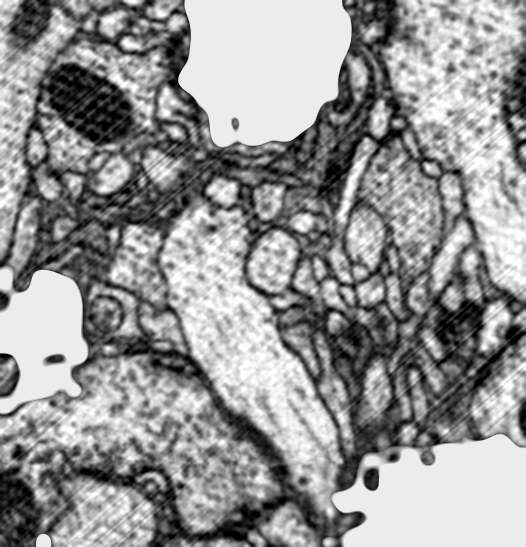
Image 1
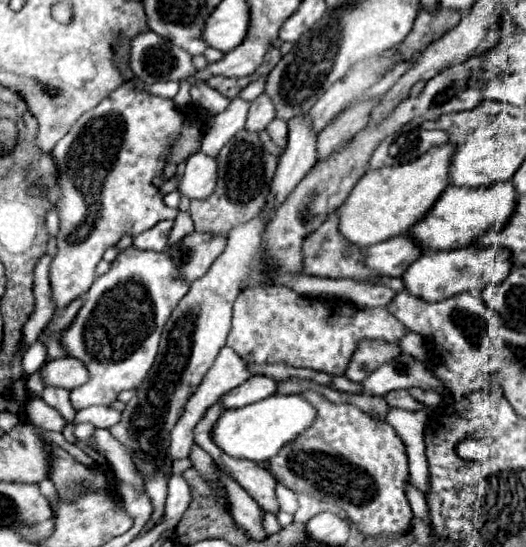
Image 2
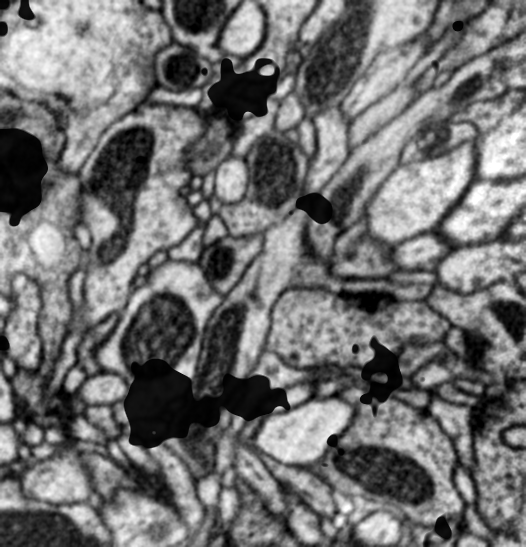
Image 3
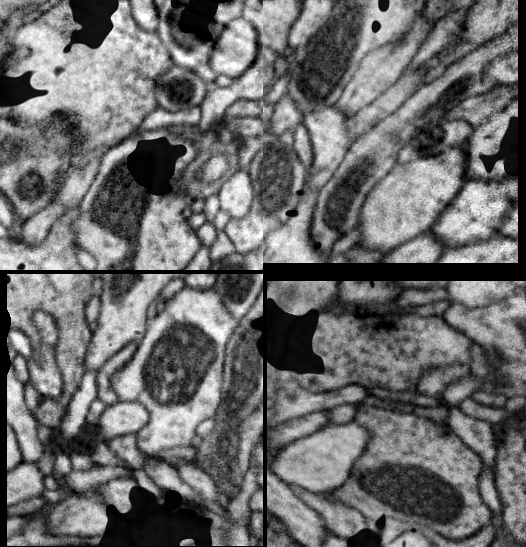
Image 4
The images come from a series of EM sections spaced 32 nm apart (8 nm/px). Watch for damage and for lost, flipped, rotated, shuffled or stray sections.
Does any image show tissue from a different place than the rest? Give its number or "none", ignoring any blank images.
1

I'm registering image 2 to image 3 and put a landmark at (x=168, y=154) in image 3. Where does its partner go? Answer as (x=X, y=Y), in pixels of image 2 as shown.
(x=139, y=143)

